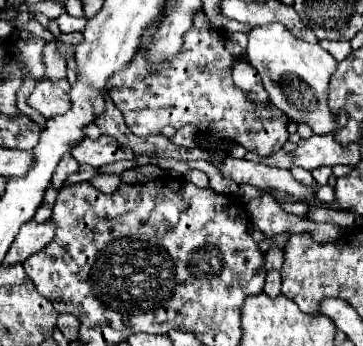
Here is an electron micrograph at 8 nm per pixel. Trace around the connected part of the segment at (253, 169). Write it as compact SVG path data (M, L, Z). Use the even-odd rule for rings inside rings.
M226 157L222 165L222 175L228 179L234 179L236 183L248 183L258 189L278 189L288 195L294 195L298 199L312 199L316 195L316 187L302 185L292 177L288 169L278 169L278 167L268 167L264 163L254 163L246 159L232 159Z

